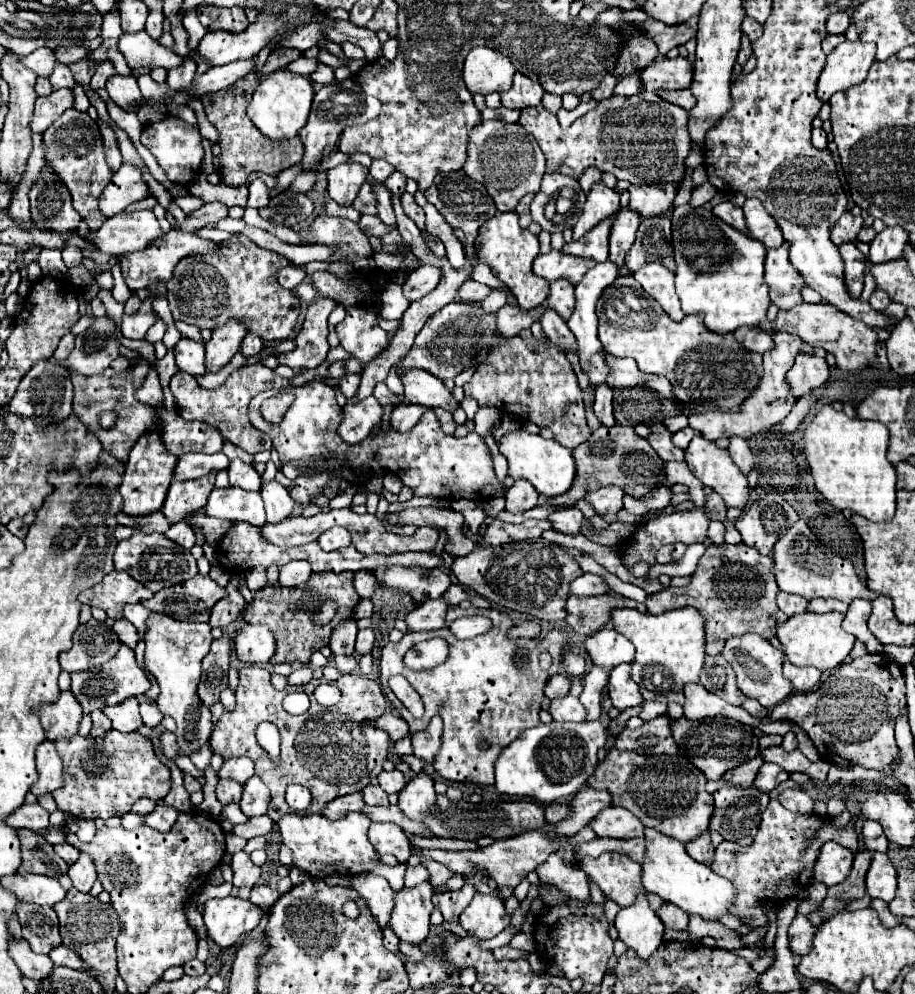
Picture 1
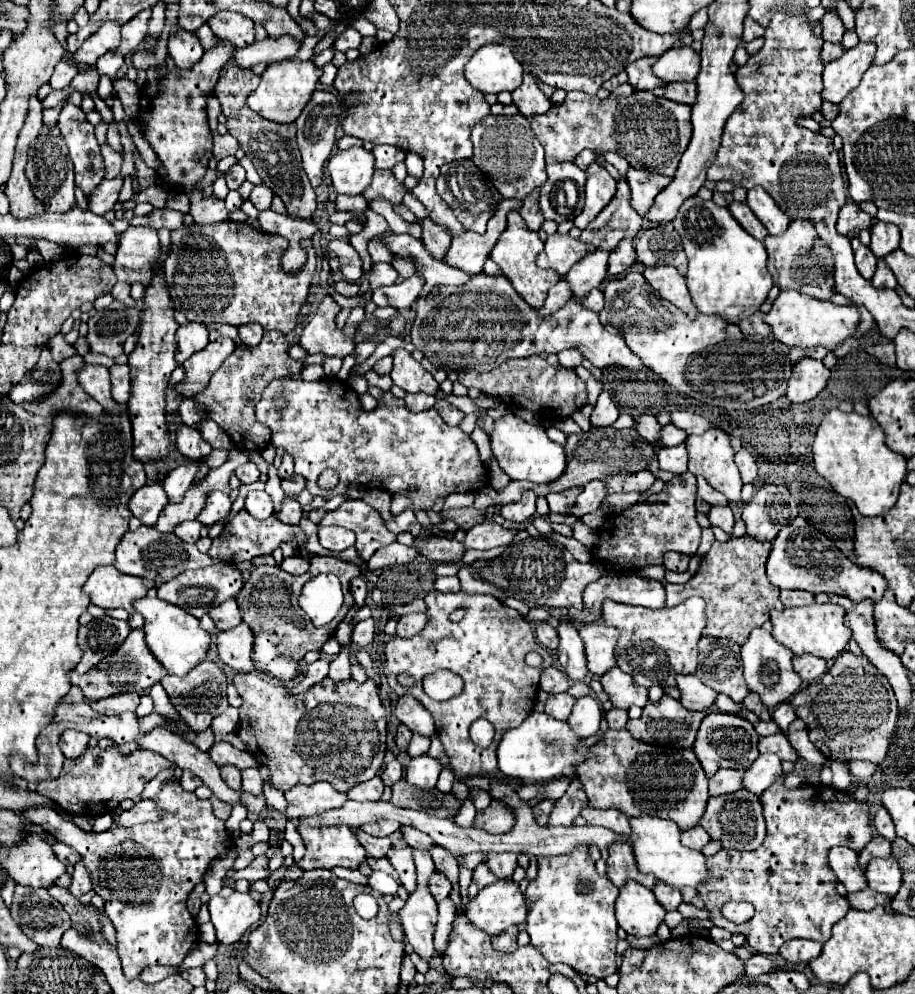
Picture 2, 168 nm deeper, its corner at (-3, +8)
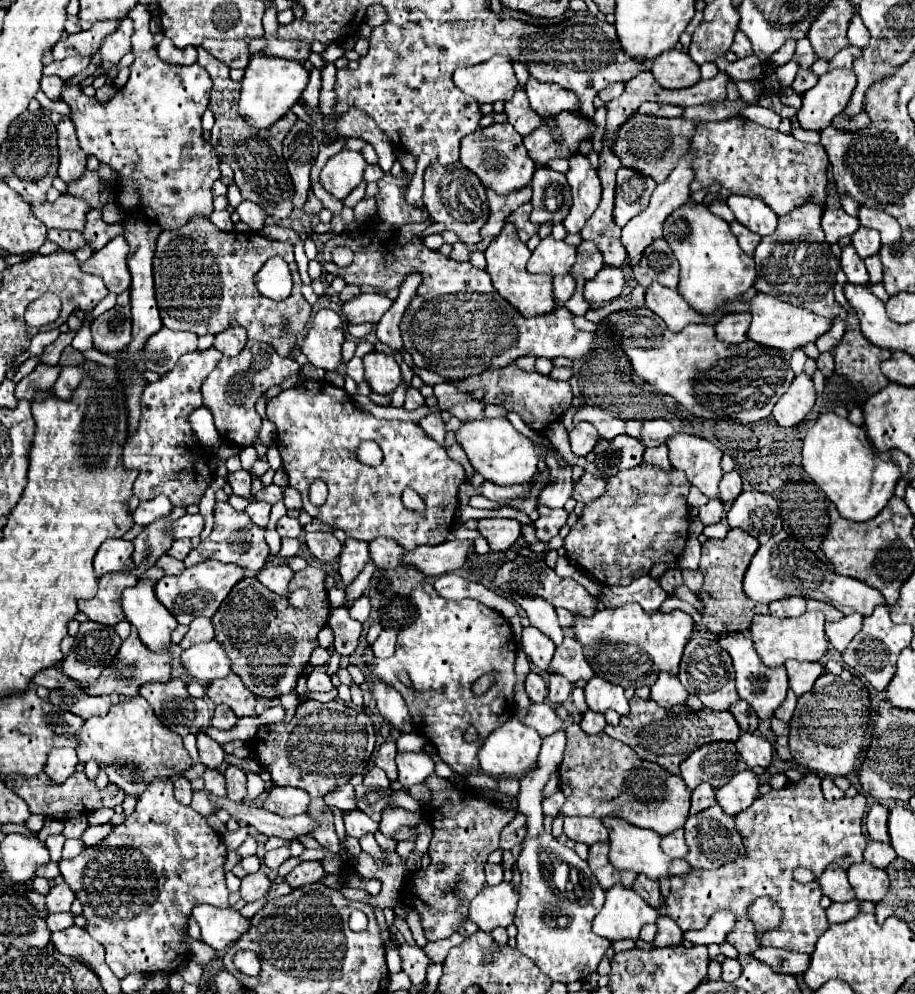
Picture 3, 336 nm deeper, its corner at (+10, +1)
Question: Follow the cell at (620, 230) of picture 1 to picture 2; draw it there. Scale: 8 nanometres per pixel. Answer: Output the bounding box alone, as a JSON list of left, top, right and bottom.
[608,240,636,278]

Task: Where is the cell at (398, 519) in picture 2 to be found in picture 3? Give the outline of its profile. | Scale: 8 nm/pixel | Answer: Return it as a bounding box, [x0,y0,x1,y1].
[267,379,465,551]

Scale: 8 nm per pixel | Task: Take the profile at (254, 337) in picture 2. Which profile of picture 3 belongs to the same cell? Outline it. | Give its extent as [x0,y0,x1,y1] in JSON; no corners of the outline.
[215,327,247,357]

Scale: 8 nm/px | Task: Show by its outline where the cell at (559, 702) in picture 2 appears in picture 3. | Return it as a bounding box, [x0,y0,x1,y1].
[525,703,563,737]

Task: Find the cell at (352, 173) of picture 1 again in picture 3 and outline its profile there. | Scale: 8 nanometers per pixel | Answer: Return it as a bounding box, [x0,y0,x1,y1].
[319,149,367,199]

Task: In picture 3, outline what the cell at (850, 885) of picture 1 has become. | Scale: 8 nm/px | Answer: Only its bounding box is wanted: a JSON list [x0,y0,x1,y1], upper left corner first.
[863,841,895,869]

